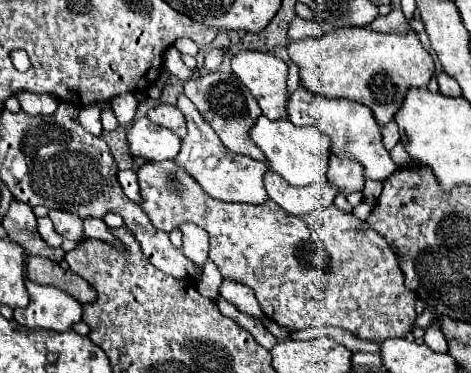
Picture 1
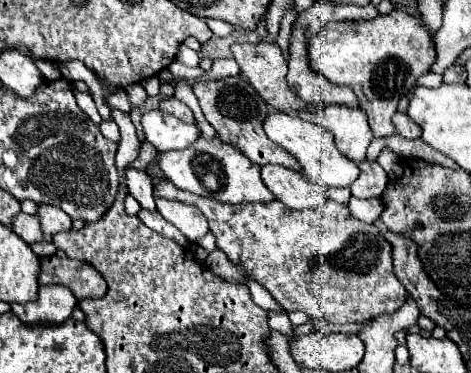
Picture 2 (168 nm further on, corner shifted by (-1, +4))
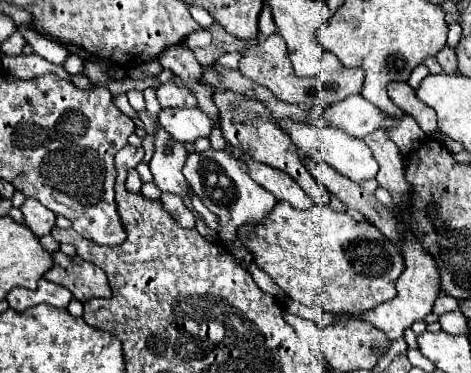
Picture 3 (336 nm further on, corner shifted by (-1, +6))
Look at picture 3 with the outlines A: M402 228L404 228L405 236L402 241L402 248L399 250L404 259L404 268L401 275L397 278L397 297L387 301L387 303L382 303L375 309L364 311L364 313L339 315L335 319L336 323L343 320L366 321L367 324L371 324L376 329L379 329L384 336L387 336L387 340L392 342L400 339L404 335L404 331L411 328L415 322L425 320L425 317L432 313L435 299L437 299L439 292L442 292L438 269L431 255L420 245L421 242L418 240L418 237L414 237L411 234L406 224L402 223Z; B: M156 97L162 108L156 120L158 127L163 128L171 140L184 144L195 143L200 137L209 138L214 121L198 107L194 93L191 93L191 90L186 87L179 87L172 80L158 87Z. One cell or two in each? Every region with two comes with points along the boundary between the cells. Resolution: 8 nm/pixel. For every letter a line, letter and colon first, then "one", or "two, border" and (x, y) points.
A: one
B: two, border (197, 106), (192, 108), (162, 108)

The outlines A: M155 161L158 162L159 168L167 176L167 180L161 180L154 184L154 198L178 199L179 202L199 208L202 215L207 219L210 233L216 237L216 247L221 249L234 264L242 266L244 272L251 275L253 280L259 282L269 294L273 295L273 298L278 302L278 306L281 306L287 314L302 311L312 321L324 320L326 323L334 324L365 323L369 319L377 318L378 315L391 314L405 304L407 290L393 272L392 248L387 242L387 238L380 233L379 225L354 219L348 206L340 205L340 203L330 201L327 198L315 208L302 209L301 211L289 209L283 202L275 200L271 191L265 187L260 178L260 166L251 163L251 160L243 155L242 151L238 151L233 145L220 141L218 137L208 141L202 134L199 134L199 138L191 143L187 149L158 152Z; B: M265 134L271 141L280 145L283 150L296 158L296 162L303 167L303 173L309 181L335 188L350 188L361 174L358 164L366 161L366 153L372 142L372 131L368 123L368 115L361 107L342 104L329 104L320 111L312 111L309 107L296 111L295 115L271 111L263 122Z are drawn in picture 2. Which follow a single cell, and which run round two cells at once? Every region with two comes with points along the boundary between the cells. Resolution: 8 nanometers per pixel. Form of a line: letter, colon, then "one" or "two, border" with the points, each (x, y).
A: two, border (167, 180), (182, 190), (231, 204), (266, 202), (273, 197)
B: two, border (294, 115), (320, 124), (333, 137), (334, 144), (349, 158), (358, 163)

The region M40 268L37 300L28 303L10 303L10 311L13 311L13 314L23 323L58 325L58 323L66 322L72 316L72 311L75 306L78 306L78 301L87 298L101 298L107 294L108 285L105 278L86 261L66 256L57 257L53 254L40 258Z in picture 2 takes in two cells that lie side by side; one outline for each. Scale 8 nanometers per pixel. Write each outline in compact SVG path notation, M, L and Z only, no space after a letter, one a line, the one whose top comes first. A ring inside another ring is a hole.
M53 254L40 258L40 268L40 286L63 285L71 289L78 301L101 298L107 294L105 278L86 261Z
M42 285L36 301L10 303L10 311L26 324L58 325L72 316L75 306L78 306L78 300L71 289L63 285Z

